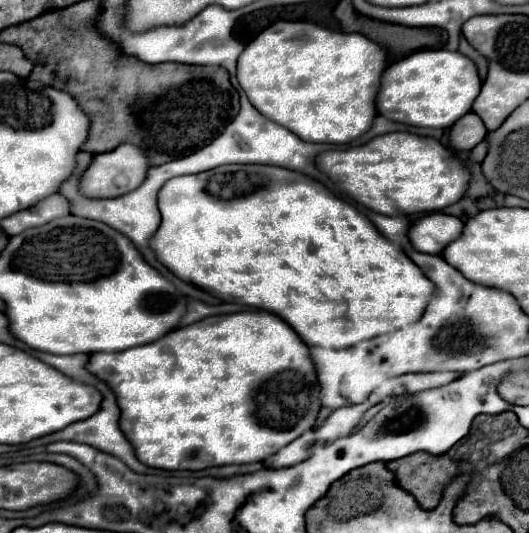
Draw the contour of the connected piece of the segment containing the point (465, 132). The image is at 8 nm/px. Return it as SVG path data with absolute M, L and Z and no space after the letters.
M468 113L452 125L450 143L454 149L468 151L468 149L474 149L486 137L486 133L488 129L484 127L482 119L476 113Z

